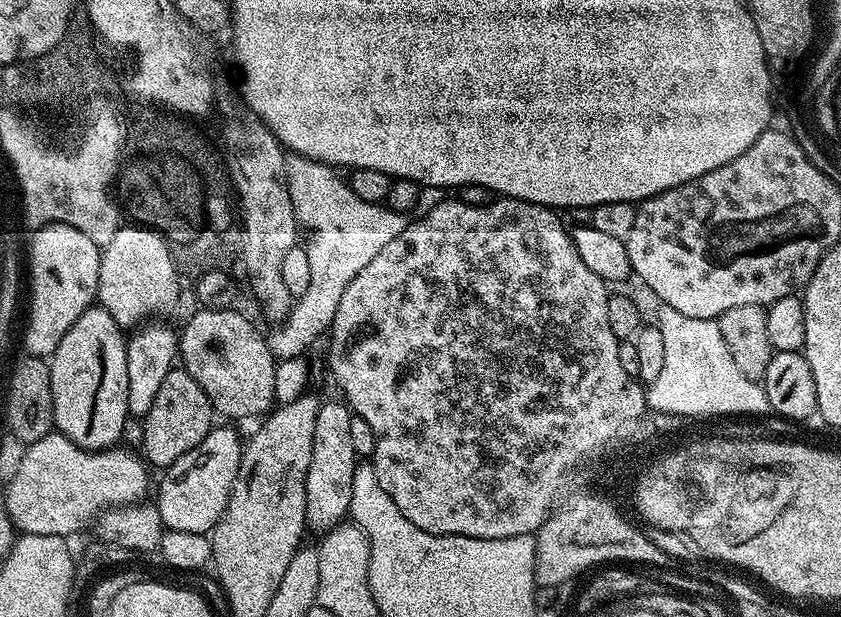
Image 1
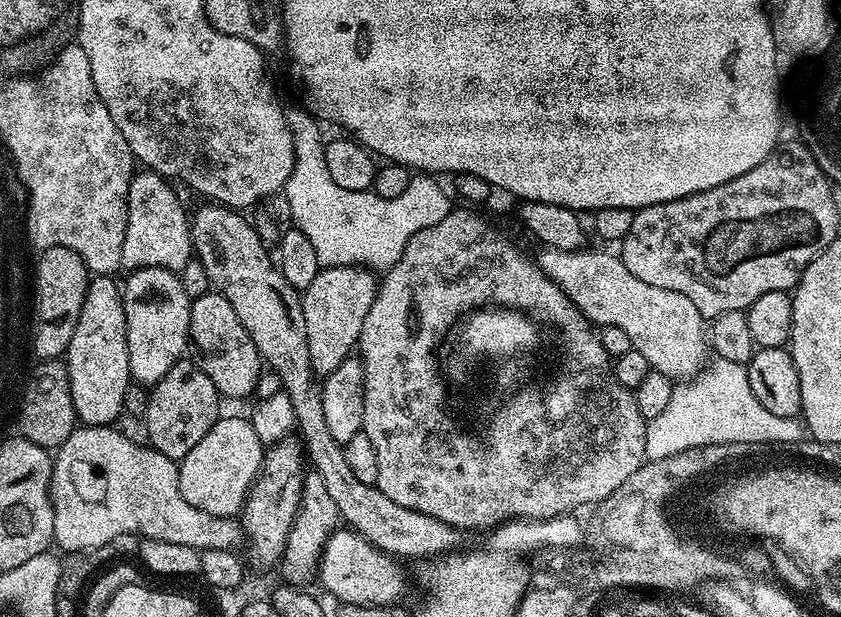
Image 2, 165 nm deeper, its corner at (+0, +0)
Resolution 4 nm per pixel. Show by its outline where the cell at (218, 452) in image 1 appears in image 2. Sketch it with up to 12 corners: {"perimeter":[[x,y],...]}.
{"perimeter":[[228,416],[179,461],[182,498],[235,517],[264,461],[251,419]]}

